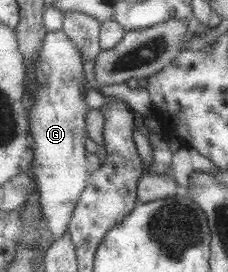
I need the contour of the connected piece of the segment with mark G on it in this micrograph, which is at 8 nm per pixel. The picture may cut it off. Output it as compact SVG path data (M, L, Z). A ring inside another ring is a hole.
M64 29L58 32L49 31L44 38L44 47L40 52L40 57L35 61L35 74L39 90L35 95L35 106L30 114L31 135L35 152L31 174L39 184L41 206L43 214L46 214L46 218L50 222L48 226L52 230L52 236L54 239L58 239L68 232L74 211L76 211L80 198L87 188L92 172L86 159L89 154L87 151L86 114L90 108L84 103L84 96L85 82L88 80L86 80L84 62L78 44L64 32Z

